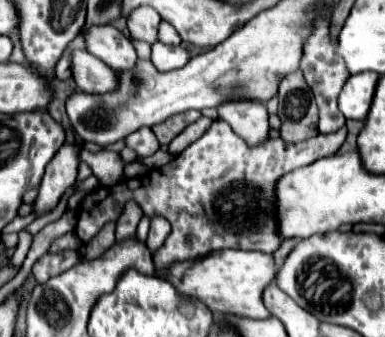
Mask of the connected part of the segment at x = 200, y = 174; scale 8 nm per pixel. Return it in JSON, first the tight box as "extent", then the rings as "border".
{"extent":[75,119,347,269],"border":[[[217,119],[203,137],[191,143],[163,169],[153,169],[143,177],[87,193],[81,199],[81,203],[87,203],[87,209],[79,213],[75,235],[87,243],[105,223],[117,221],[121,205],[125,205],[127,199],[135,199],[143,213],[149,217],[163,215],[171,223],[165,261],[159,261],[159,269],[167,267],[171,261],[203,257],[225,247],[273,253],[281,245],[275,221],[277,179],[297,167],[311,165],[317,159],[337,153],[345,137],[347,127],[335,133],[319,133],[317,137],[299,143],[285,143],[283,139],[267,137],[267,141],[259,145],[247,145],[231,125]]]}

